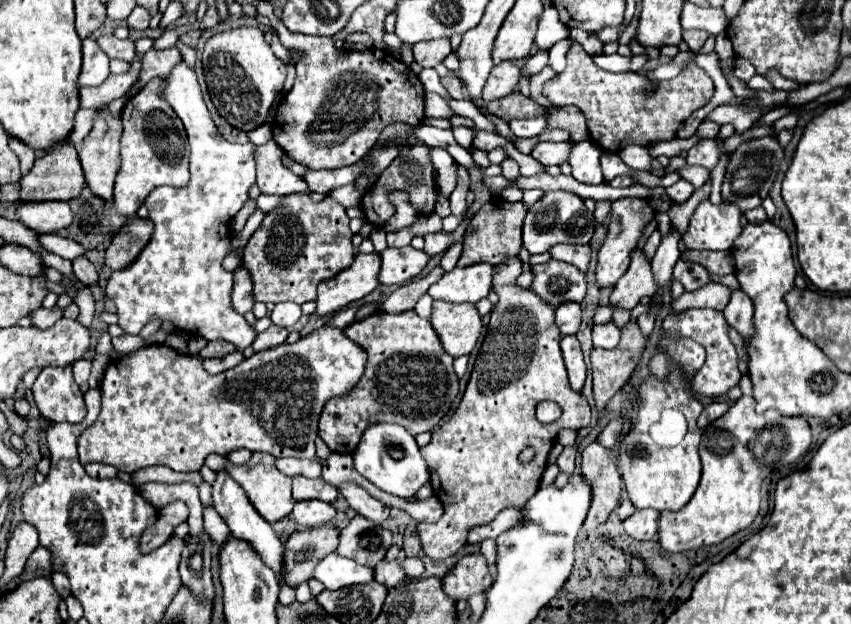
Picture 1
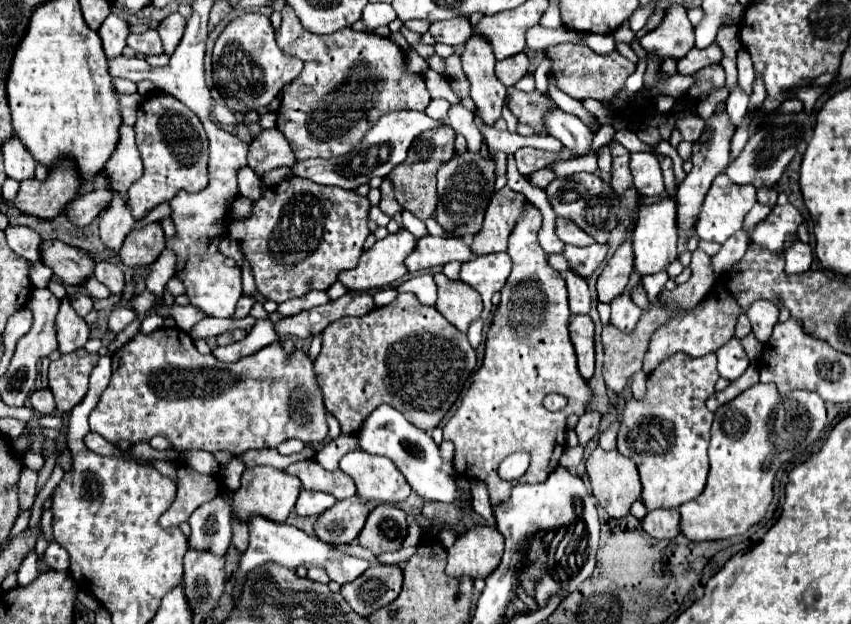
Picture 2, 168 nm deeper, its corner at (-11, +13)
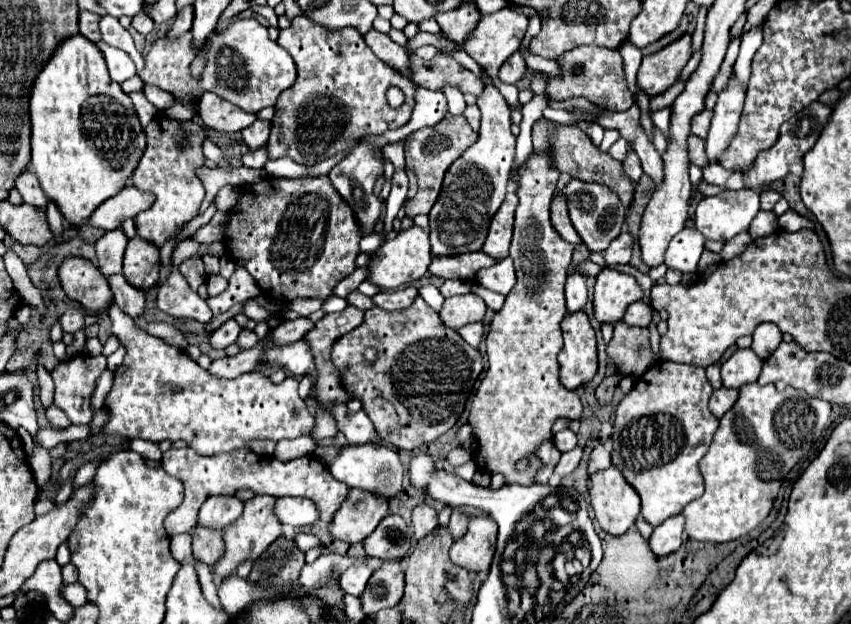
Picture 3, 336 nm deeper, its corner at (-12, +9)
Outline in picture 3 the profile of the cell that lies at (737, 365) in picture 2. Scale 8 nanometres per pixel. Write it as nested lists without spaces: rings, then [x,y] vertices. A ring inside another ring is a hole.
[[[738,349],[728,361],[722,363],[722,383],[730,389],[740,389],[742,385],[754,383],[760,375],[762,359],[754,355],[752,349]]]

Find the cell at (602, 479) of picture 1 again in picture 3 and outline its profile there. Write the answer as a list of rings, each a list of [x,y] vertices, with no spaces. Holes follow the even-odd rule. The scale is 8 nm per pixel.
[[[618,467],[590,475],[590,503],[596,519],[610,535],[622,535],[640,515],[640,495]]]

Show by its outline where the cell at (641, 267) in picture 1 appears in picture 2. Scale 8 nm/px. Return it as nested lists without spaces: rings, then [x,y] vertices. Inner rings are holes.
[[[663,197],[651,205],[641,205],[633,229],[633,255],[635,269],[641,275],[663,271],[677,259],[677,203],[671,197]]]

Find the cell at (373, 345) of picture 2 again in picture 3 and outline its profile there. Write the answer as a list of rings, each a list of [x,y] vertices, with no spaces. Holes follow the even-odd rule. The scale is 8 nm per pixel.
[[[416,297],[414,303],[402,311],[384,311],[380,307],[368,309],[364,315],[364,323],[342,335],[332,345],[330,357],[336,369],[342,371],[342,387],[354,399],[360,399],[362,411],[372,419],[374,425],[378,425],[384,441],[398,449],[418,449],[446,433],[460,417],[466,397],[482,371],[482,355],[478,353],[478,349],[470,347],[454,329],[446,327],[440,321],[438,313],[428,307],[422,297]],[[370,347],[378,351],[374,363],[368,363],[364,359],[364,351]]]

